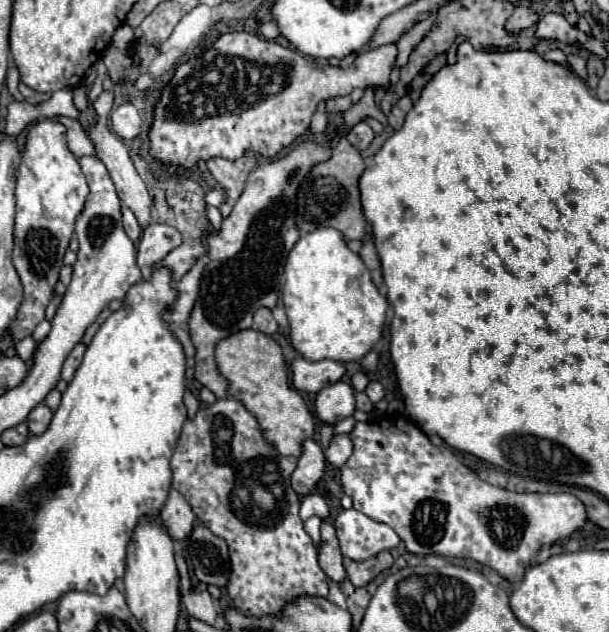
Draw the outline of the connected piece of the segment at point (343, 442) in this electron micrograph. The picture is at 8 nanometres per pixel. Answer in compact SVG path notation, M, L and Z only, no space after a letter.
M336 434L324 454L326 454L326 460L334 468L340 468L350 458L352 450L354 450L354 446L352 446L352 440L350 440L350 434Z

